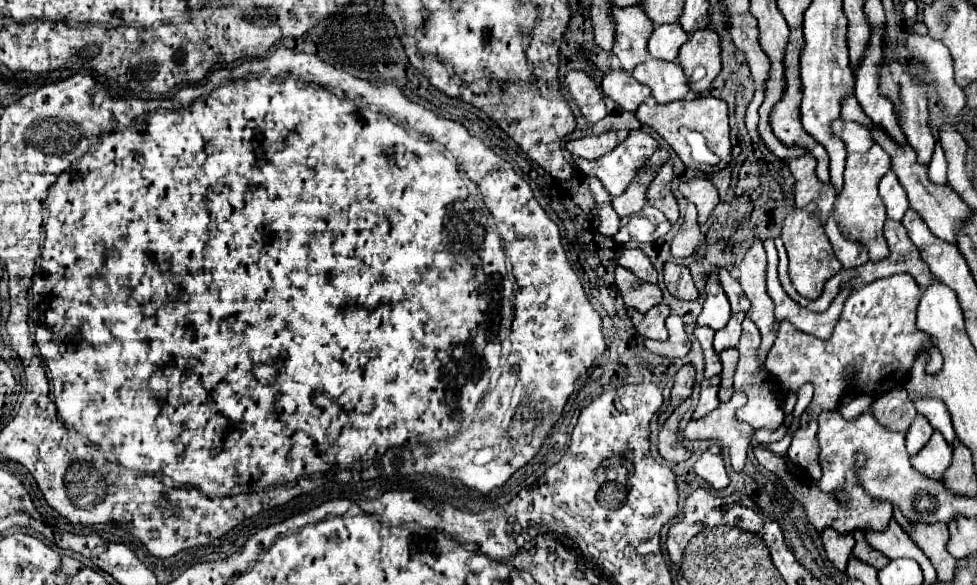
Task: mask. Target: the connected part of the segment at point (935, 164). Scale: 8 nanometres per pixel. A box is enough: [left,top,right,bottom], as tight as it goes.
[928,143,948,187]

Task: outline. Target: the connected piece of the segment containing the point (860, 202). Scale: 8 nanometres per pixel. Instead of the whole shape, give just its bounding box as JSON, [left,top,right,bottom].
[834,143,890,261]

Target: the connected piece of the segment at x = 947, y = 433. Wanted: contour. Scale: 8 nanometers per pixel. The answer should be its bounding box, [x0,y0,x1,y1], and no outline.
[914,399,956,445]

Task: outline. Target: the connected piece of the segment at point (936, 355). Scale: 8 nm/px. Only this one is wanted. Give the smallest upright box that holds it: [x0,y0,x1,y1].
[926,345,942,375]

